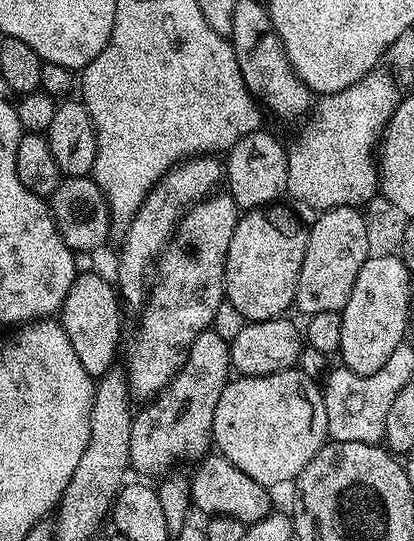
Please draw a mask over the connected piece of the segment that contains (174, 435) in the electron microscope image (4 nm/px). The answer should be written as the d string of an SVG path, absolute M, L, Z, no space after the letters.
M212 330L199 334L185 364L168 388L148 406L142 407L145 409L141 413L138 411L134 415L129 459L134 473L142 472L145 478L161 478L172 473L176 464L192 465L210 451L215 402L219 402L219 394L223 394L231 379L229 346L230 341L219 338Z

